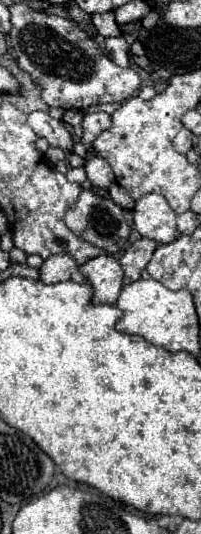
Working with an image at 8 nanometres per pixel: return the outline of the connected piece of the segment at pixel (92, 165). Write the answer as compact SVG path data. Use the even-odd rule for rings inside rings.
M87 155L87 165L85 165L87 177L91 181L91 185L99 191L107 191L113 183L113 171L107 165L107 161L103 161L97 155Z

